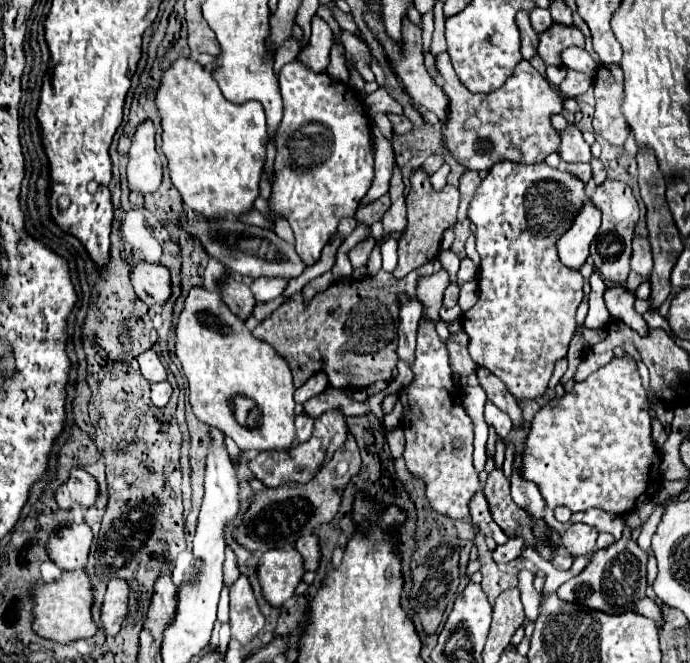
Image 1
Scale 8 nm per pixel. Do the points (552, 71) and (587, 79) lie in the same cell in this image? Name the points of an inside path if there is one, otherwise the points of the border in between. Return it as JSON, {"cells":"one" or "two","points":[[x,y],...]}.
{"cells":"two","points":[[558,87],[561,85],[561,82],[565,80],[568,69]]}

